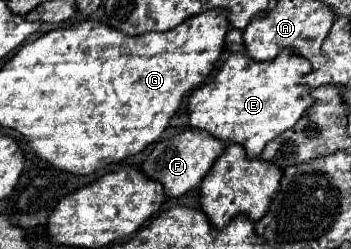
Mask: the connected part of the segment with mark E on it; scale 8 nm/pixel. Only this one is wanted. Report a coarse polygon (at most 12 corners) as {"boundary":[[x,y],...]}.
{"boundary":[[231,53],[189,95],[189,127],[255,159],[311,107],[311,63]]}

